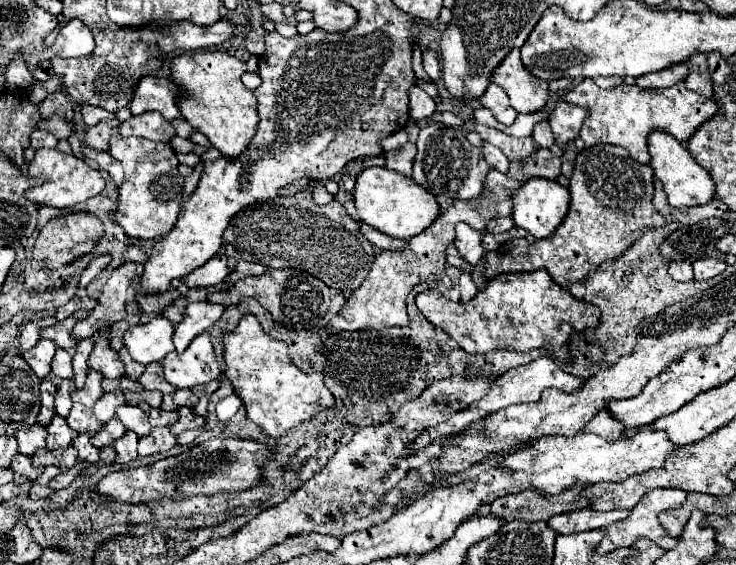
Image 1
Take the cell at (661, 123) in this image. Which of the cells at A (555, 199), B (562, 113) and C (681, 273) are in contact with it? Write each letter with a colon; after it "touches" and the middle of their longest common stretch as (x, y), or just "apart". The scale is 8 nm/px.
A: apart
B: touches (581, 108)
C: apart

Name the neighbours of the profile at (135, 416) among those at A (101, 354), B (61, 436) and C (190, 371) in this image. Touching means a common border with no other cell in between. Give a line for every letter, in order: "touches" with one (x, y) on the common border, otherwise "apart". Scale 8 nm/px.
A: apart
B: apart
C: apart

